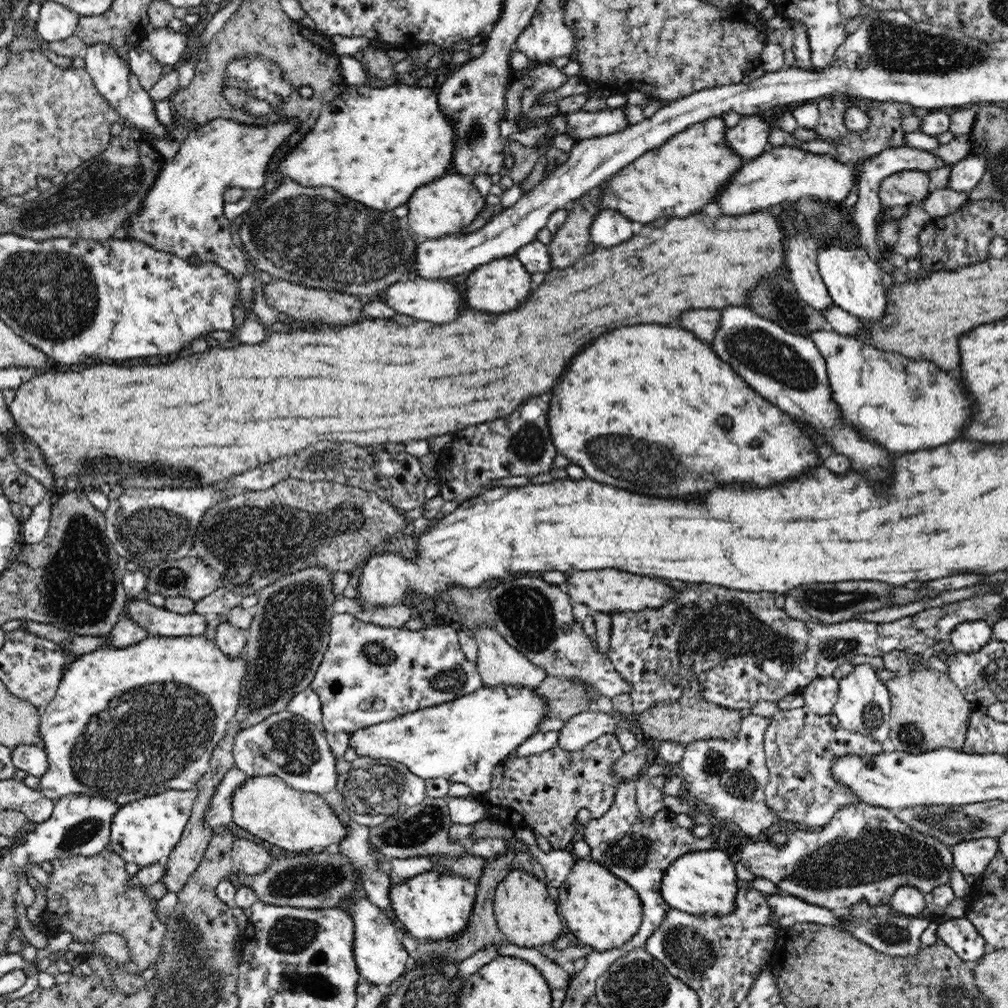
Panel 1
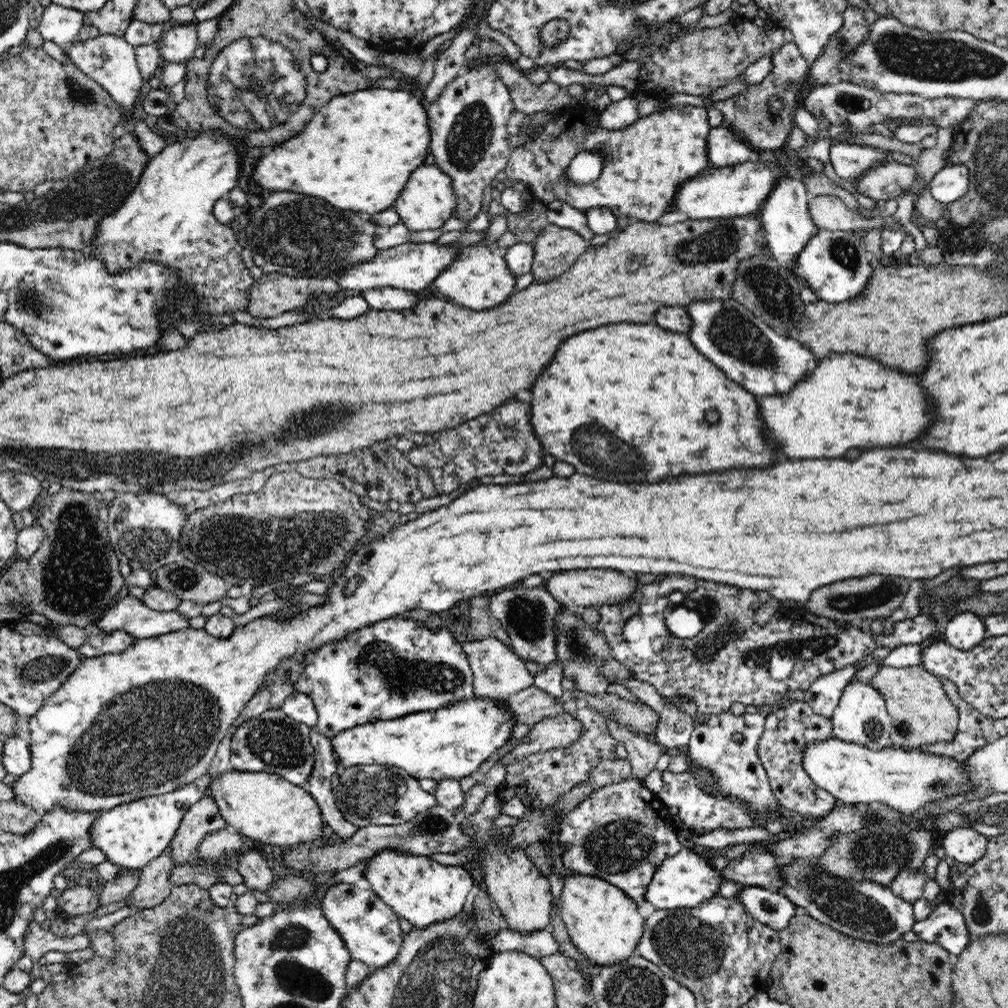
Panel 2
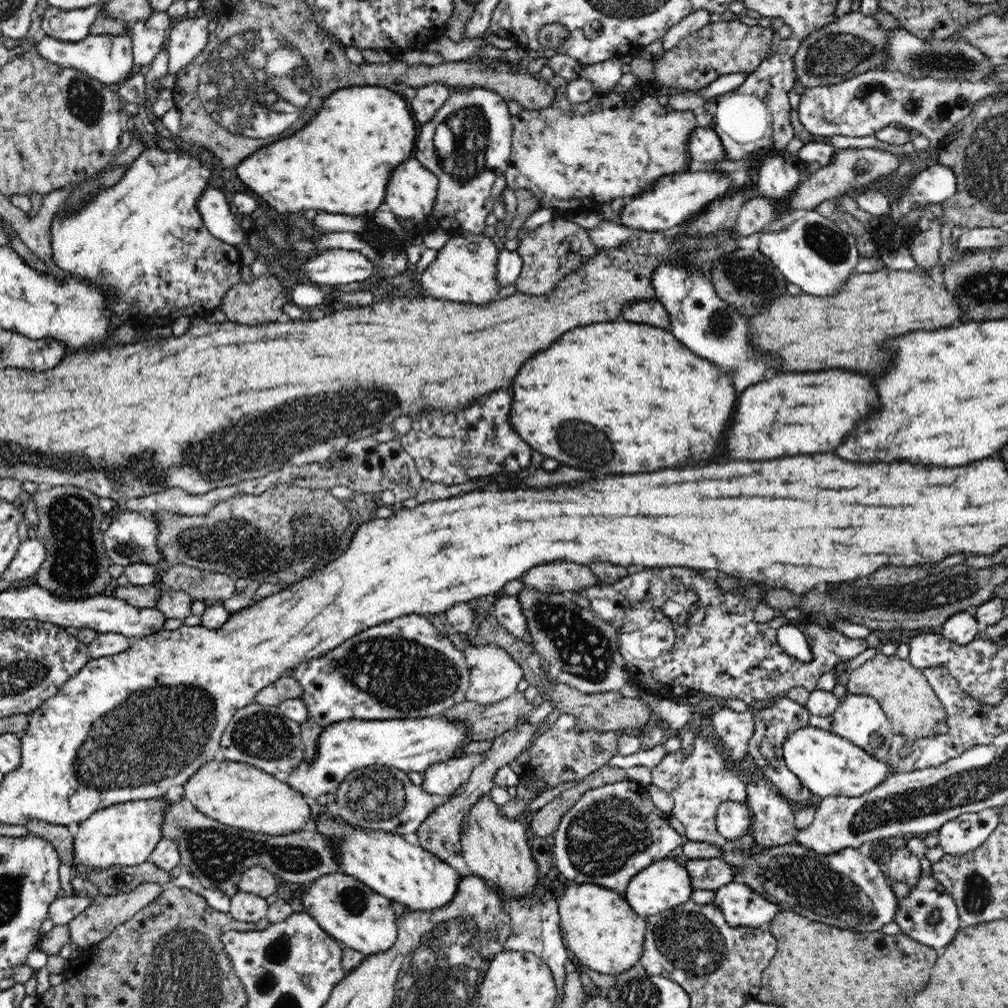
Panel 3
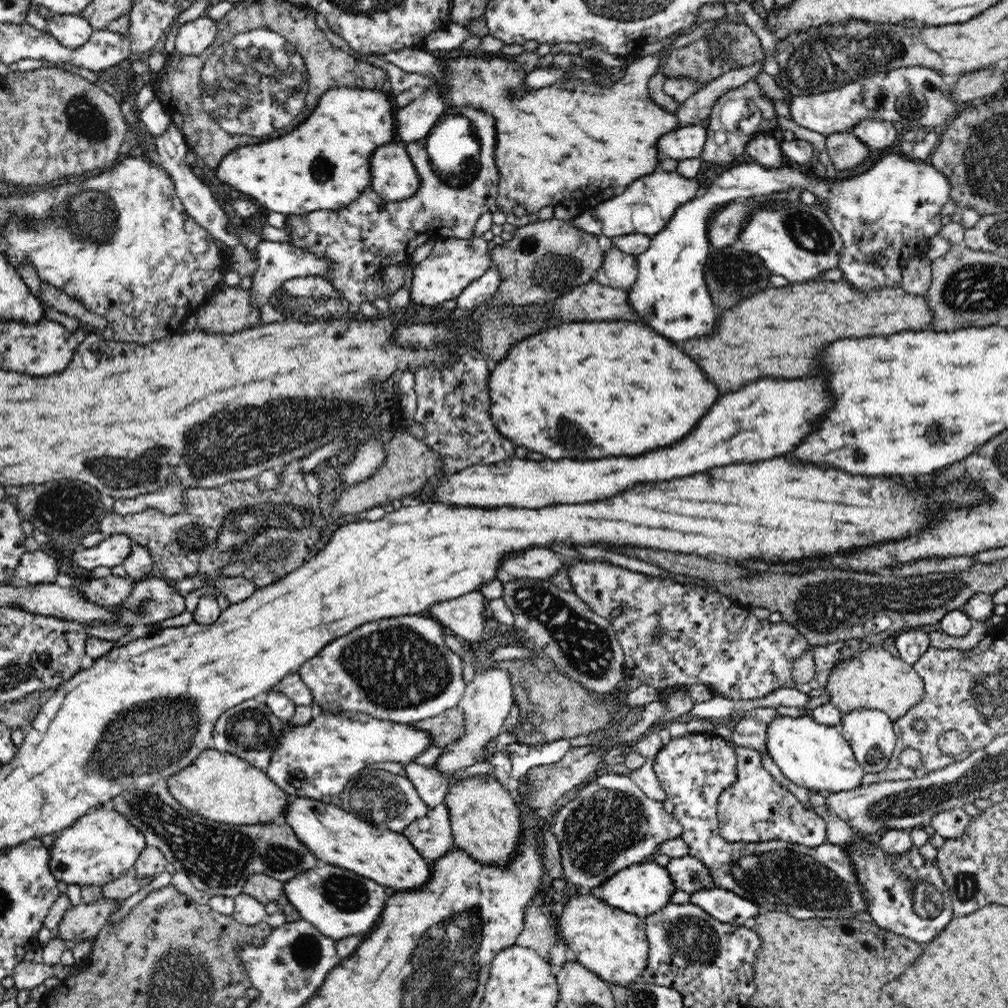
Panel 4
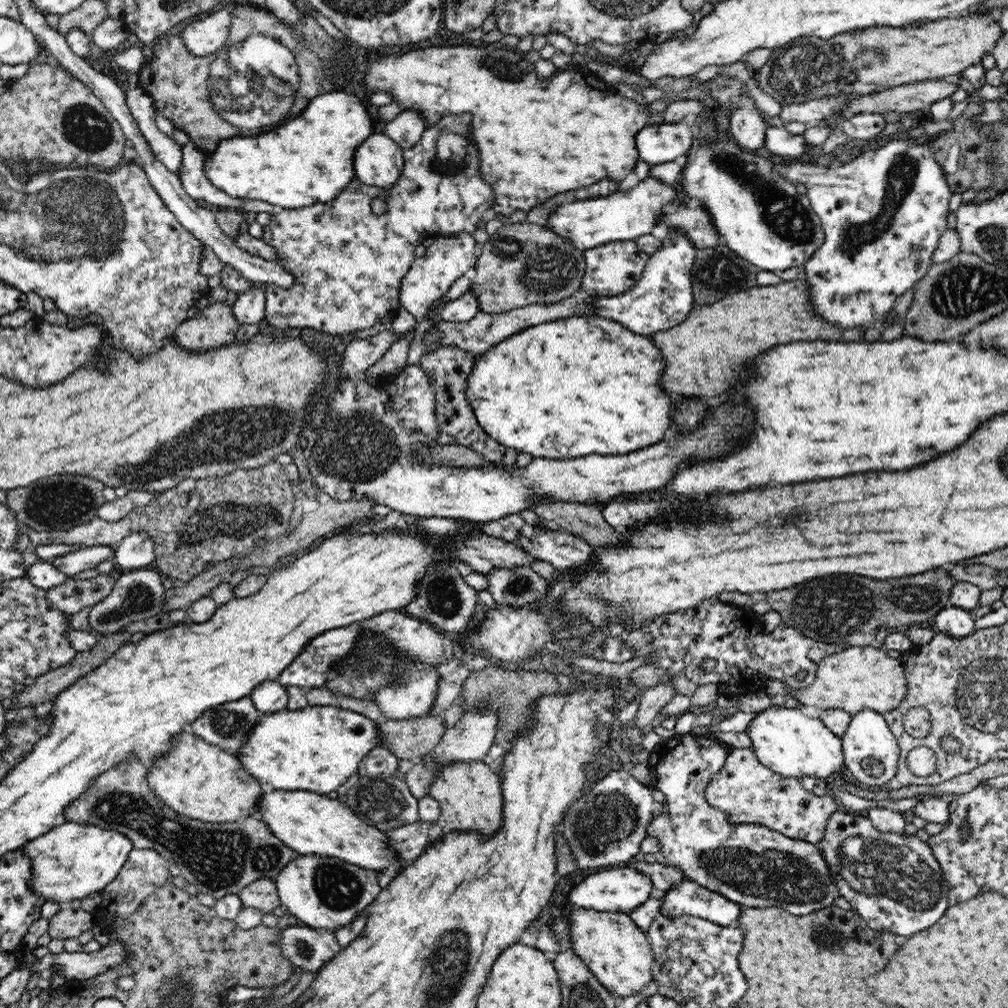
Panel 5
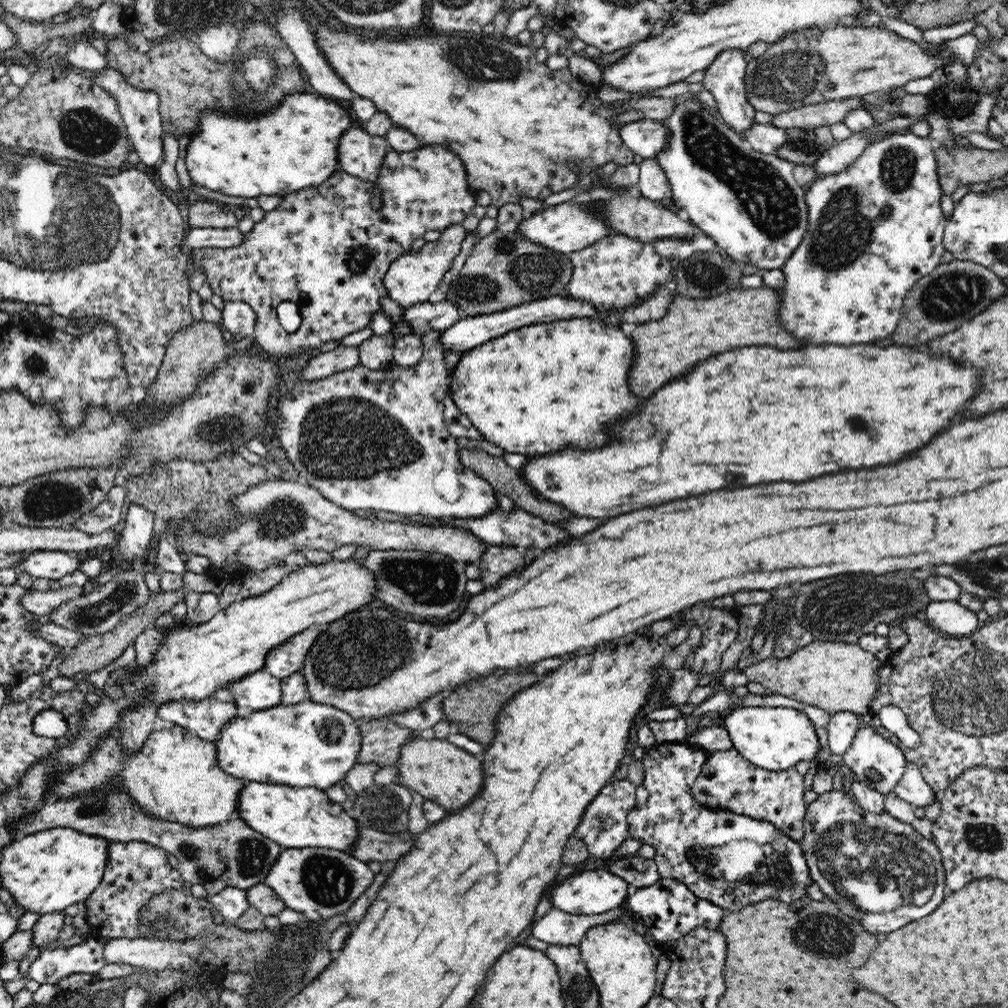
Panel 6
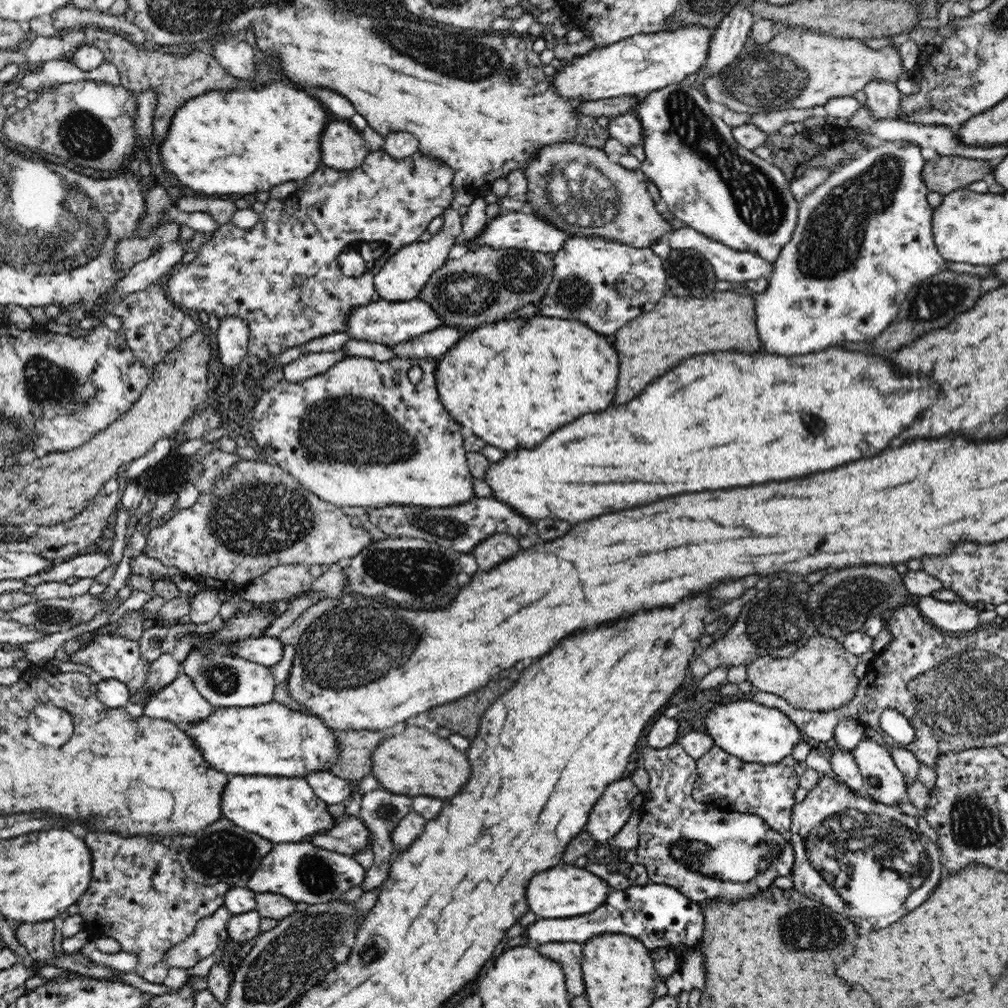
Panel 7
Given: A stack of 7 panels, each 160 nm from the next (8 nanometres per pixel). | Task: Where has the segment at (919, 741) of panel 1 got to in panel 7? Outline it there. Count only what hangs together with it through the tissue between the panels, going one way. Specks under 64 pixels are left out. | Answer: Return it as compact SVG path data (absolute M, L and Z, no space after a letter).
M816 636L788 658L760 657L750 662L746 666L747 680L757 691L784 697L794 708L825 712L850 701L859 680L852 670L859 661L860 658L844 649L837 639Z

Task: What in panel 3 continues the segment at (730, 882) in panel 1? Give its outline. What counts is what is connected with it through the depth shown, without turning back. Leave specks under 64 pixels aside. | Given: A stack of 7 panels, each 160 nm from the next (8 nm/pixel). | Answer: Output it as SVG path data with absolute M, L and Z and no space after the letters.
M674 855L649 864L640 872L634 874L630 881L628 881L626 890L622 890L628 905L641 917L654 916L664 912L666 909L671 909L672 907L684 904L684 902L688 902L690 892L692 892L692 885L690 885L688 871L684 869L684 865L674 861Z

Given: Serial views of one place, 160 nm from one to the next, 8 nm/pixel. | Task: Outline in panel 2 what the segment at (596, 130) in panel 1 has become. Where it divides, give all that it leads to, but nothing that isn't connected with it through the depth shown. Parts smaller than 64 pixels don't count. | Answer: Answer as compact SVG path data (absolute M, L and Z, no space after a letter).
M628 91L628 96L607 104L599 116L599 124L608 130L622 130L640 118L638 98Z

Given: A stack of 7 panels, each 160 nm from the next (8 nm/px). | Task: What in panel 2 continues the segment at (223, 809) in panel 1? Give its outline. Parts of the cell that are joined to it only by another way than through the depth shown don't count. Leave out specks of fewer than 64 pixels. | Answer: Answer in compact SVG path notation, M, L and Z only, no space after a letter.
M204 796L198 802L194 802L182 816L176 835L170 842L170 861L174 864L186 864L188 856L195 851L206 834L220 828L229 826L218 814L216 801L212 801L212 797Z

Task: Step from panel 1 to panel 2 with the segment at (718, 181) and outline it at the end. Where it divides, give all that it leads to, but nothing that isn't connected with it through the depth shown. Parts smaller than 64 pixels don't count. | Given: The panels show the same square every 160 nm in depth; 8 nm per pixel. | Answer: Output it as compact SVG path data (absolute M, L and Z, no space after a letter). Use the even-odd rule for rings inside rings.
M692 105L665 106L660 110L640 116L636 122L622 130L608 130L599 124L601 111L595 110L590 121L578 120L576 116L564 110L553 115L540 126L523 126L517 134L525 140L514 147L510 153L508 164L504 170L507 178L513 182L522 181L526 184L540 184L540 194L554 190L556 201L562 201L579 211L584 212L590 208L609 208L617 217L622 215L635 215L639 221L652 223L662 214L670 212L670 204L676 196L676 188L680 182L700 174L704 168L710 167L706 157L706 136L710 132L707 110L704 107ZM582 151L598 153L604 159L604 168L600 170L598 178L593 183L576 184L567 179L567 170L571 160Z

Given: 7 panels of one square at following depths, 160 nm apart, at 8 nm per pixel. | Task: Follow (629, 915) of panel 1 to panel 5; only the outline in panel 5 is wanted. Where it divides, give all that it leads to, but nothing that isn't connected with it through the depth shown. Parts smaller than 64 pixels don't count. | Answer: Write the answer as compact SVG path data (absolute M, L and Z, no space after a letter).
M573 908L569 924L574 952L615 998L638 994L652 982L652 967L655 963L652 945L647 935L636 928L636 923L626 913Z

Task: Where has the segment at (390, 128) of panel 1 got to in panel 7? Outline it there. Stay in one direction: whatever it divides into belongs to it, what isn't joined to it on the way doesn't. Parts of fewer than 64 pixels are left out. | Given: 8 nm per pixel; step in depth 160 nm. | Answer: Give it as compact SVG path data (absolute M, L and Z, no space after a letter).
M272 78L261 88L249 90L214 90L188 98L174 112L174 120L164 134L166 140L154 144L158 159L184 186L204 197L209 194L254 194L271 190L273 186L294 180L303 183L320 166L320 136L328 122L326 110L306 92L294 90Z

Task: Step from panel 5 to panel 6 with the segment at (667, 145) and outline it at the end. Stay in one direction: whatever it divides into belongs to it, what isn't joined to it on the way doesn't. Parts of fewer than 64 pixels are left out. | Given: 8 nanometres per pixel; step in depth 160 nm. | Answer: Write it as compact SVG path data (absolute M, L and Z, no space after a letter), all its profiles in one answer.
M638 119L618 128L624 145L642 158L654 158L666 146L666 129L660 121Z

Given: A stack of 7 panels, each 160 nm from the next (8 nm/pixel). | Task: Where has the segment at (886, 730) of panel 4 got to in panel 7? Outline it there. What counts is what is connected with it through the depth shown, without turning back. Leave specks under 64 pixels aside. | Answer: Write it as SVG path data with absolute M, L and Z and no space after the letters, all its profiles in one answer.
M867 738L854 748L853 755L860 768L864 795L889 806L909 801L904 774L880 744Z

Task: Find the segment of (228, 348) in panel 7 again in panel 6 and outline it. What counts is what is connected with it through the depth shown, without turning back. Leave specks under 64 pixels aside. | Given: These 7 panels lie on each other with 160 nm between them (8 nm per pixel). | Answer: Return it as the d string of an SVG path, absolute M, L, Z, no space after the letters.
M226 302L222 312L222 327L241 344L250 345L254 339L256 313L244 302Z

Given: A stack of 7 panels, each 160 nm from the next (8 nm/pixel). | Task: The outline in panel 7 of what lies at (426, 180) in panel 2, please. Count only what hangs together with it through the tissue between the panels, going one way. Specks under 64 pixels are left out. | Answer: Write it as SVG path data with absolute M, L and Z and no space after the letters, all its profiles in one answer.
M328 122L322 134L320 162L336 170L350 170L364 162L370 149L361 133L348 124Z

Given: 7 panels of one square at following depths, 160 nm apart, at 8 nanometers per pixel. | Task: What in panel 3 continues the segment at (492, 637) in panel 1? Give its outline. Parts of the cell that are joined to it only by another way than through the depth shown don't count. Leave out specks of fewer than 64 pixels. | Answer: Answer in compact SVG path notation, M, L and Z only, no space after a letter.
M468 642L468 647L463 653L465 654L465 663L469 668L470 683L465 701L476 702L484 707L492 706L492 704L498 704L516 692L516 686L522 680L522 667L498 645L476 647Z

